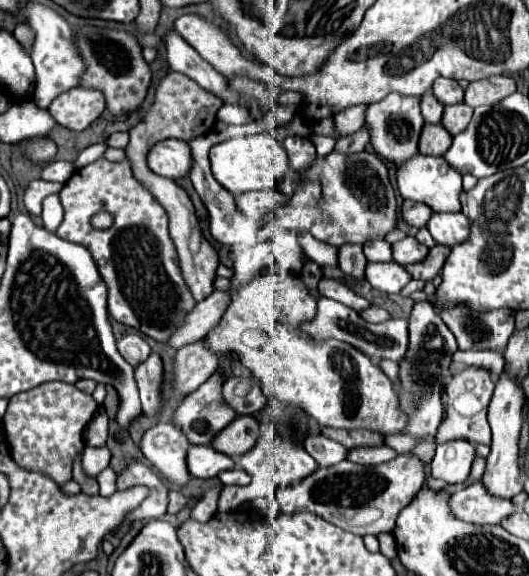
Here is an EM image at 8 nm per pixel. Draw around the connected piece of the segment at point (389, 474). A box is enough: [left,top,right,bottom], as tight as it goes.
[271,454,425,536]

